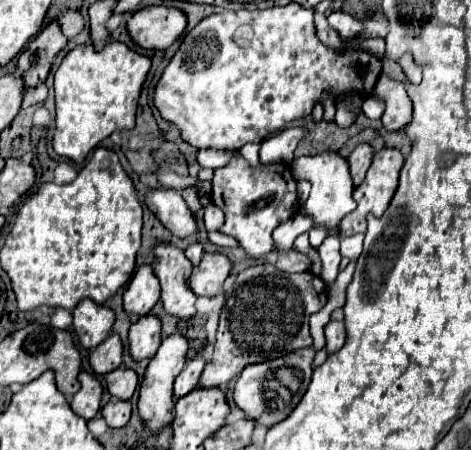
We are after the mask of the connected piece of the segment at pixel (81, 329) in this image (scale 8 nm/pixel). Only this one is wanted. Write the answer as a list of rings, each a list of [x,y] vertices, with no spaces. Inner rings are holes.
[[[83,299],[73,309],[73,333],[77,345],[87,351],[95,349],[109,335],[113,321],[115,321],[115,313],[109,307]]]

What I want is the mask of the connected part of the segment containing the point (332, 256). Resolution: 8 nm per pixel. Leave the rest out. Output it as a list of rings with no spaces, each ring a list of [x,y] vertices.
[[[327,237],[317,251],[319,251],[321,263],[323,263],[321,279],[325,283],[333,283],[337,279],[339,261],[341,261],[341,255],[339,255],[339,239],[337,237]]]

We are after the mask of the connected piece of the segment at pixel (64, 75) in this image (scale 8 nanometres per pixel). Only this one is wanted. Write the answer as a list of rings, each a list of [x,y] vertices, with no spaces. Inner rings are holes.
[[[115,41],[101,51],[95,51],[93,45],[79,45],[69,51],[55,71],[55,153],[73,163],[83,163],[113,131],[133,129],[137,99],[149,69],[151,61],[145,55],[129,51]]]

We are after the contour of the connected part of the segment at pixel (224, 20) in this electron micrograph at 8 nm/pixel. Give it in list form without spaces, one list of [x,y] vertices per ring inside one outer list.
[[[289,3],[285,7],[271,7],[271,9],[263,9],[263,11],[219,11],[219,13],[213,13],[205,19],[201,19],[181,41],[179,49],[175,51],[175,55],[171,57],[169,65],[163,69],[157,85],[155,85],[155,91],[153,91],[153,105],[159,109],[159,115],[177,125],[179,133],[181,133],[181,139],[197,149],[227,149],[227,151],[239,151],[245,143],[261,143],[267,135],[275,133],[275,131],[281,131],[287,123],[295,121],[295,119],[303,119],[307,115],[311,115],[313,107],[317,103],[321,103],[321,95],[325,91],[329,93],[335,93],[335,101],[345,97],[345,95],[361,95],[361,97],[371,97],[373,91],[375,91],[375,83],[381,75],[381,59],[375,57],[373,53],[361,49],[361,47],[345,47],[345,49],[333,49],[333,47],[327,47],[323,45],[319,39],[317,39],[317,33],[315,33],[315,25],[313,25],[313,9],[305,9],[301,7],[299,3]]]

